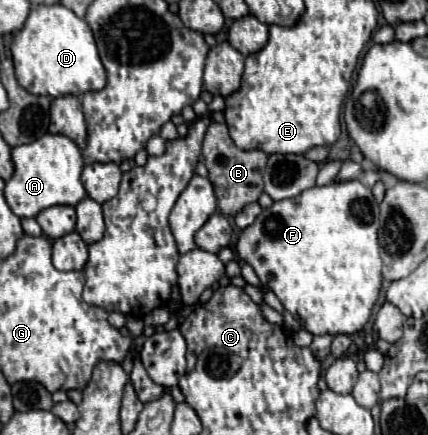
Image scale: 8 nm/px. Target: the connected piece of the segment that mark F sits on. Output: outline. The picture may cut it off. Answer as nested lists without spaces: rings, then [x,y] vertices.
[[[360,181],[312,187],[294,199],[282,199],[270,209],[264,209],[254,225],[240,233],[236,251],[240,259],[254,267],[258,279],[276,293],[284,309],[300,319],[308,333],[354,335],[366,327],[382,287],[378,215],[380,209],[372,191]]]

